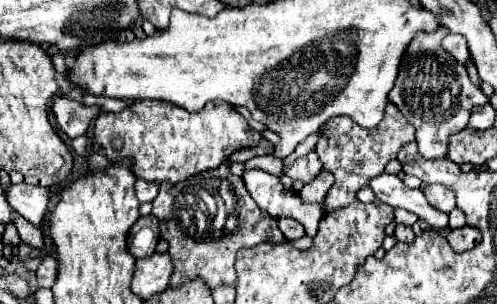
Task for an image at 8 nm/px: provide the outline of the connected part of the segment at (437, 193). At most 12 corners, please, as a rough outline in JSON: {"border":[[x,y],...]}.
{"border":[[445,185],[423,187],[429,205],[449,213],[455,193]]}

